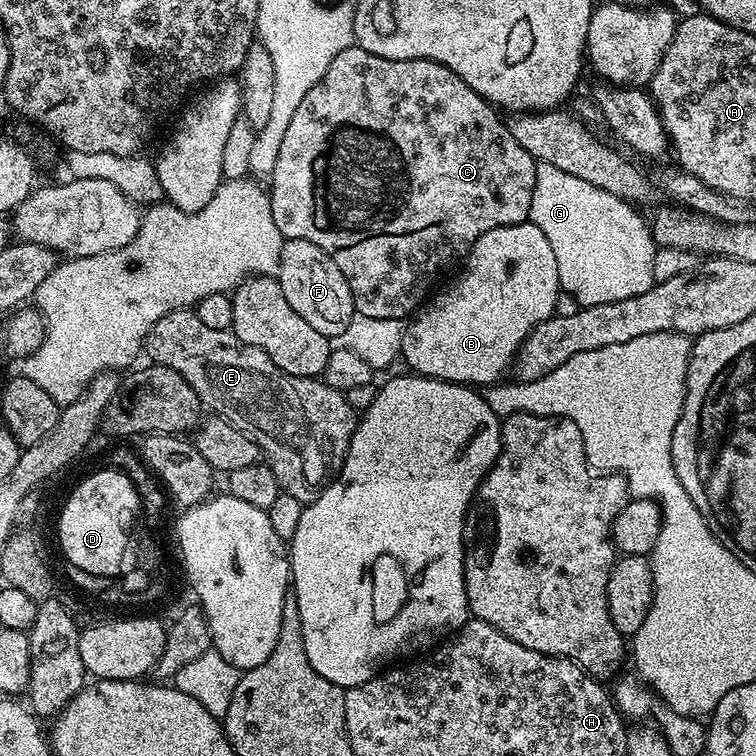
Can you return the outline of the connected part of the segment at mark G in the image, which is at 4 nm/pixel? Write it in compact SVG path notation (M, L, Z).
M555 170L537 171L529 221L549 239L557 259L561 291L574 297L579 307L605 305L606 302L637 297L656 282L658 245L647 219L644 220L637 212L635 205L590 185L590 182L582 182L582 178L574 178L574 174L562 174Z

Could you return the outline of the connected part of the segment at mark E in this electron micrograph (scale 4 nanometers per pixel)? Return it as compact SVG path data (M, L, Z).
M179 308L170 314L166 314L162 318L158 318L158 322L154 322L154 326L149 330L148 336L144 340L143 351L146 353L146 356L148 352L147 359L151 361L151 363L161 364L170 370L178 370L178 374L182 374L182 378L191 386L194 390L194 394L198 394L201 405L203 405L209 413L219 416L220 419L225 420L227 424L232 424L238 430L242 430L242 434L246 434L246 438L250 438L257 444L260 448L261 457L268 463L270 470L274 470L274 478L278 478L278 486L281 492L298 498L298 502L302 502L304 505L309 504L310 501L332 481L333 476L340 471L340 467L344 461L344 455L350 446L350 438L356 429L358 413L350 406L350 402L345 393L334 390L330 386L326 386L323 379L311 378L308 376L291 376L282 370L278 370L274 366L274 362L270 362L270 358L266 358L266 354L262 354L262 350L258 350L249 344L243 344L231 330L226 332L210 330L210 326L205 326L202 321L196 317L195 311L187 308Z

